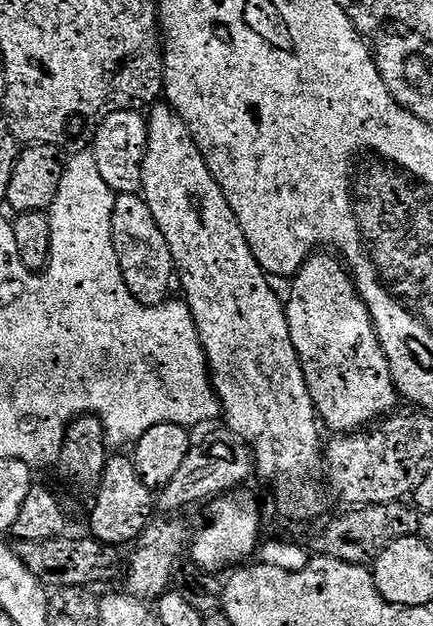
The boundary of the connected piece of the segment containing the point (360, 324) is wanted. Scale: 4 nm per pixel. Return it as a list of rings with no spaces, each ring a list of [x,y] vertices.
[[[315,252],[300,266],[290,282],[291,299],[286,299],[285,302],[289,336],[303,366],[303,375],[316,415],[326,425],[328,422],[335,432],[359,432],[368,424],[390,415],[396,409],[395,398],[397,399],[397,391],[391,381],[390,364],[383,354],[370,314],[359,298],[355,279],[351,277],[346,265],[334,253]]]

